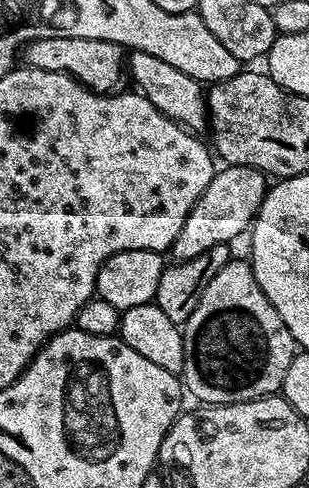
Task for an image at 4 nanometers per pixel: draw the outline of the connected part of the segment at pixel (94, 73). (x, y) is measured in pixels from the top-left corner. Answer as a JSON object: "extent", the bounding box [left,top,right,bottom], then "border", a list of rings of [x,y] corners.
{"extent":[21,36,125,94],"border":[[[53,36],[28,42],[21,51],[21,58],[26,65],[44,70],[68,74],[88,90],[97,94],[109,94],[116,89],[115,86],[125,78],[125,50],[116,42],[109,40],[89,40],[81,36]]]}

